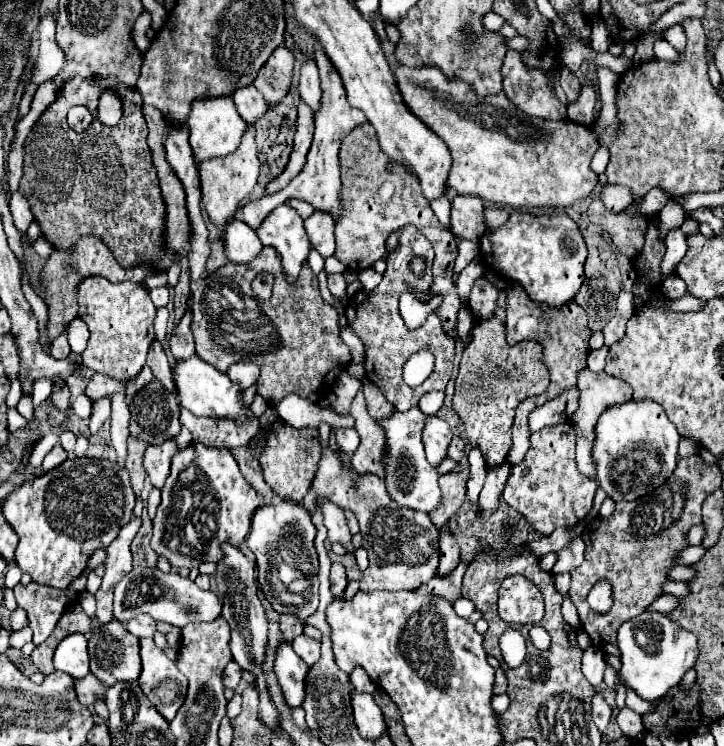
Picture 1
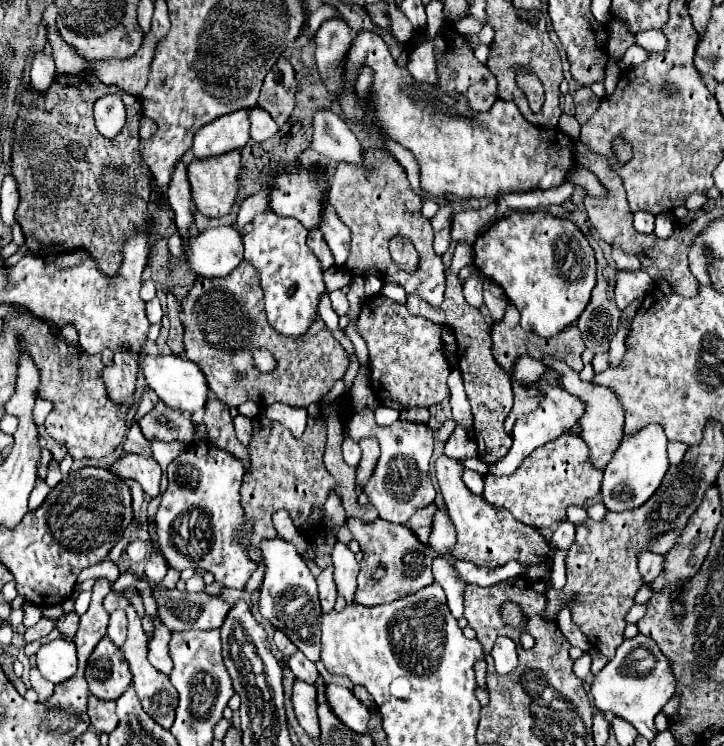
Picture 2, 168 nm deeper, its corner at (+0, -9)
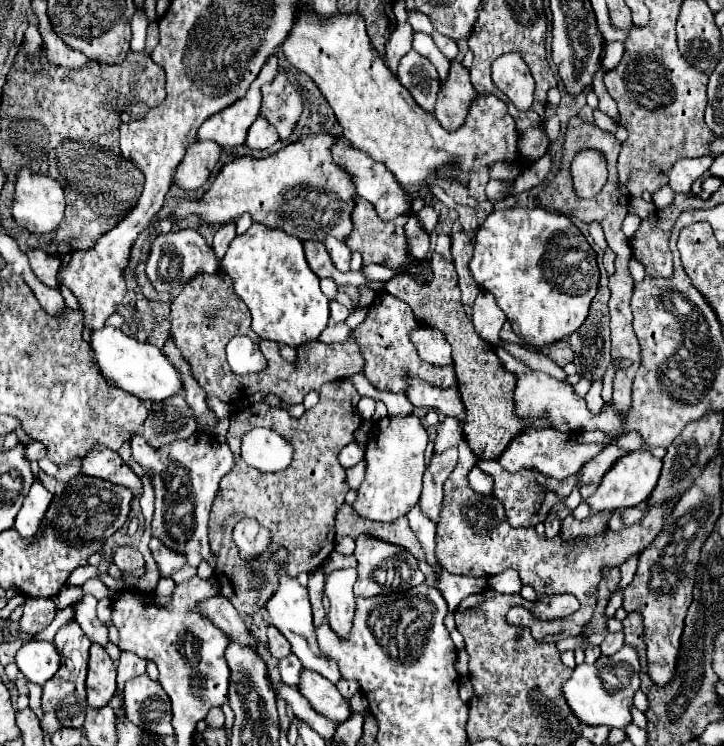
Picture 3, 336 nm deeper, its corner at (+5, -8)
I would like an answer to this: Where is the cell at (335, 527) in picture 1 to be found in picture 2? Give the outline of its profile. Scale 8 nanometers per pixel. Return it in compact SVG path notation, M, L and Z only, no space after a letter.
M336 542L332 550L332 560L334 560L334 580L338 586L338 594L346 598L346 602L352 602L352 596L356 592L356 576L358 576L358 562L354 552L342 544Z

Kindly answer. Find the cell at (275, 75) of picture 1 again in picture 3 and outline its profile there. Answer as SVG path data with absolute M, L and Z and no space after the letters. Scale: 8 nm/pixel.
M277 73L271 83L261 87L261 91L261 117L265 117L277 129L279 139L289 139L303 111L301 93L287 81L283 73Z

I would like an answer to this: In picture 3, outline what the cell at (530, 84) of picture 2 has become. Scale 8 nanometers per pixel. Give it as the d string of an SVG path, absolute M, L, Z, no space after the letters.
M515 53L501 55L499 59L493 61L491 75L493 75L495 87L501 93L505 93L517 109L525 111L527 107L531 107L535 83L521 55L515 55Z

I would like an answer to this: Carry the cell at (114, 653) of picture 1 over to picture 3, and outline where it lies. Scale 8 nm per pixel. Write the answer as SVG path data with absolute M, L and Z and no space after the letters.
M93 645L89 657L89 673L87 673L87 703L93 709L101 709L109 705L117 685L115 685L117 669L105 647Z

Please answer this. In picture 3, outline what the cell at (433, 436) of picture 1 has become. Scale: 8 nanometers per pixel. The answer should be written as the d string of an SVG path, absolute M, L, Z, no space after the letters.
M459 449L459 463L453 469L453 473L449 475L449 479L445 481L443 509L441 509L441 517L437 521L437 533L435 533L435 559L437 559L437 563L453 575L467 575L467 577L491 577L491 575L499 575L499 573L503 573L505 569L511 567L519 573L521 583L531 585L537 591L537 595L571 593L581 601L581 607L571 617L567 617L567 623L561 625L559 631L551 631L551 635L555 635L555 633L563 633L565 637L581 635L585 625L593 617L593 611L595 611L595 605L597 605L597 587L599 587L599 581L603 577L603 569L621 567L629 557L643 553L655 541L659 531L663 529L663 521L669 513L669 507L665 503L651 505L651 507L647 507L645 517L639 523L635 523L631 527L623 527L621 531L607 529L599 535L577 537L577 539L569 539L569 541L563 541L561 537L545 539L545 537L539 537L535 533L535 529L511 527L507 517L505 517L503 503L499 503L499 499L495 499L493 495L477 495L469 487L467 475L475 465L477 465L477 457L471 453L471 449Z

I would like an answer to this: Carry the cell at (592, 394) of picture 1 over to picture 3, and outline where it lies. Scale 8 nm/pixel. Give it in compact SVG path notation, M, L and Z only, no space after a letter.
M499 341L497 347L501 347L503 351L507 351L509 355L513 355L515 359L523 361L523 363L525 363L529 369L533 369L533 371L547 373L547 375L551 375L551 377L555 377L555 379L559 379L559 381L563 381L563 379L567 377L567 375L563 373L563 369L561 369L555 361L547 359L545 355L541 355L541 353L537 353L537 351L533 351L533 349L527 349L527 347L521 347L521 345L513 345L513 343L503 343L503 341Z

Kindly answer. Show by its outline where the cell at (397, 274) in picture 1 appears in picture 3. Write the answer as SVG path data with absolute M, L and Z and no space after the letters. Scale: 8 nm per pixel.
M377 295L375 301L369 305L367 319L353 331L359 341L359 349L365 357L363 375L377 389L405 391L407 389L405 375L415 375L415 377L419 377L431 385L439 385L439 387L457 385L453 367L437 367L437 365L425 363L423 359L419 359L419 355L415 355L415 347L411 347L411 341L407 339L407 331L411 331L411 327L415 327L415 323L417 323L417 319L411 315L411 309L403 301L393 299L393 297L379 299L379 295Z

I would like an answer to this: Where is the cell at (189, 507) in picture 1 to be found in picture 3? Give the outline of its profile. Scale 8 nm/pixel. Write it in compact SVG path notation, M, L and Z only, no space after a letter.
M197 431L189 439L153 449L141 435L135 435L131 439L131 453L145 475L149 475L155 489L151 533L173 551L199 551L211 565L215 565L215 557L211 557L207 543L207 521L215 489L219 489L221 477L233 467L233 455L227 443L219 443L213 435L207 437L207 433Z

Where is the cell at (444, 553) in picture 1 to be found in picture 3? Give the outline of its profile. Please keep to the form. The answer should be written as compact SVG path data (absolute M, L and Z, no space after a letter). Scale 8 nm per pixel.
M451 447L443 453L433 453L431 461L423 475L423 489L421 489L421 509L431 519L439 519L439 507L443 501L443 483L451 475L457 463L457 447Z

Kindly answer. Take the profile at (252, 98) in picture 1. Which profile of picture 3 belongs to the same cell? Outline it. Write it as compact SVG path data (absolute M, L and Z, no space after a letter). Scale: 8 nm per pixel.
M259 119L251 125L249 135L247 135L247 147L255 149L255 151L263 151L269 149L271 145L277 143L277 131L275 127L271 127L271 123L267 123L267 119Z

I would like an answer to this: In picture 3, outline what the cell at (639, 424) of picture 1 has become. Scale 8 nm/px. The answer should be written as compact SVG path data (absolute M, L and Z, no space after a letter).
M635 451L625 455L623 459L619 459L603 477L601 485L597 487L597 491L585 499L585 503L593 509L593 511L613 511L613 509L625 509L625 507L647 507L647 501L651 497L651 491L657 485L661 473L661 459L653 457L649 451Z

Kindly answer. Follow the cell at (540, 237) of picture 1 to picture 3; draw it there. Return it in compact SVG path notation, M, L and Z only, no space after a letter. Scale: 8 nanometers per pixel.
M543 207L493 211L477 231L469 271L475 285L495 295L495 301L507 315L515 335L529 347L545 347L575 333L587 319L589 305L599 285L597 257L583 233L571 223L569 217Z

